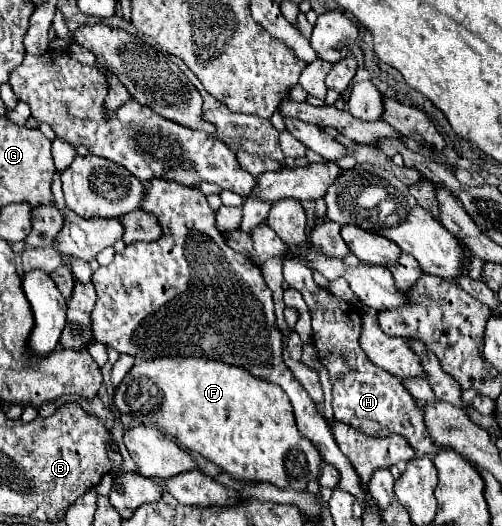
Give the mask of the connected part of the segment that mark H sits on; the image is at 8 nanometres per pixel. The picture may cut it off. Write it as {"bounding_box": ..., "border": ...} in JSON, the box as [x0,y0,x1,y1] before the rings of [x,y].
{"bounding_box":[283,258,441,454],"border":[[[289,258],[283,262],[283,276],[291,288],[297,288],[313,318],[313,346],[317,350],[319,362],[327,368],[331,384],[333,384],[333,412],[335,420],[343,422],[367,436],[389,436],[399,434],[403,436],[409,446],[417,454],[437,454],[441,446],[437,446],[425,428],[423,420],[423,406],[407,392],[403,382],[389,374],[387,370],[375,366],[359,346],[359,332],[361,332],[361,314],[359,308],[339,300],[329,290],[319,288],[313,282],[311,270],[299,262],[297,258]]]}

